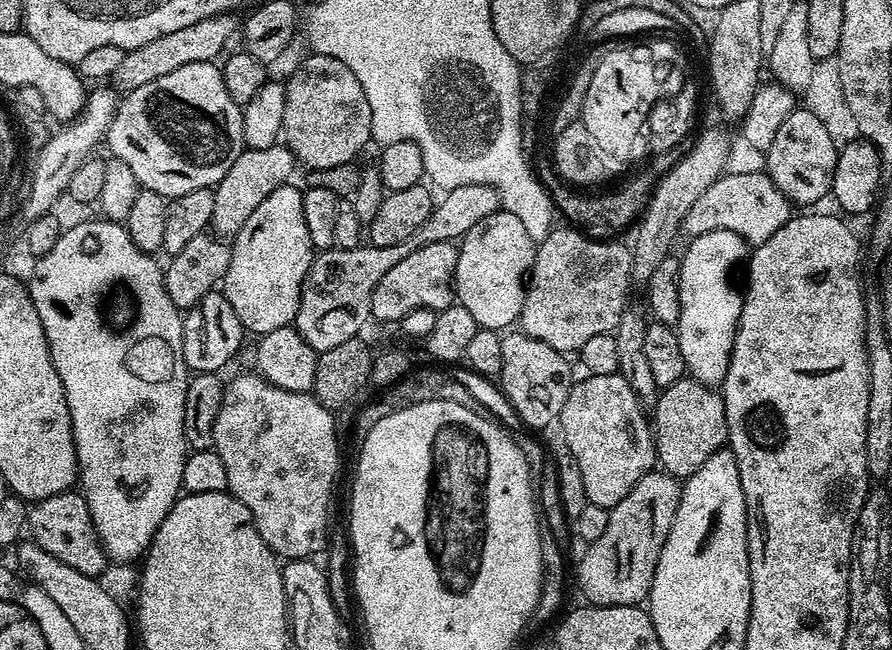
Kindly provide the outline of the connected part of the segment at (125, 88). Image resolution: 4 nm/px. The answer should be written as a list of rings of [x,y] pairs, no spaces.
[[[232,14],[211,16],[204,18],[202,22],[194,22],[194,26],[174,30],[174,34],[162,34],[162,38],[154,38],[154,42],[146,42],[146,46],[127,49],[122,62],[118,65],[118,70],[114,70],[114,74],[110,77],[111,83],[121,93],[127,94],[138,90],[138,86],[146,86],[146,82],[154,82],[154,78],[163,78],[165,74],[178,70],[178,66],[190,66],[190,62],[215,61],[225,51],[223,48],[231,42],[232,35],[235,32],[237,35],[236,18]]]

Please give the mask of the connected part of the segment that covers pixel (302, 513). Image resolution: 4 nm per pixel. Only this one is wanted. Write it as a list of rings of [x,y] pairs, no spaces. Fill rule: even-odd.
[[[259,374],[252,376],[236,376],[231,381],[227,381],[222,398],[222,406],[218,410],[218,418],[214,422],[214,438],[212,448],[222,458],[222,463],[226,466],[226,478],[228,479],[228,491],[250,510],[254,526],[258,534],[262,534],[262,542],[270,546],[270,550],[275,552],[277,557],[285,561],[304,560],[315,557],[315,552],[323,553],[326,548],[326,541],[329,539],[328,532],[328,507],[332,504],[332,487],[336,484],[336,475],[340,472],[340,444],[336,441],[336,420],[333,413],[326,407],[319,404],[312,392],[291,392],[282,390],[274,386],[269,380],[265,380]]]

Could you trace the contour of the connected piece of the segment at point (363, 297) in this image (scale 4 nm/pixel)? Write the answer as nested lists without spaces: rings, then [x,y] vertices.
[[[471,184],[449,189],[441,202],[433,207],[429,218],[400,243],[374,247],[361,244],[352,248],[330,248],[319,251],[301,289],[299,308],[294,327],[318,354],[332,350],[355,339],[371,319],[374,287],[393,266],[430,242],[457,241],[481,220],[499,211],[502,198],[496,188],[485,184]]]

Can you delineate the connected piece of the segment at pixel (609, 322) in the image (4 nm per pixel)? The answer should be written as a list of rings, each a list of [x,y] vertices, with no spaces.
[[[555,227],[535,249],[518,322],[521,331],[528,336],[554,346],[559,352],[572,354],[578,352],[595,335],[616,330],[628,306],[628,290],[632,288],[632,251],[629,245],[624,246],[620,240],[593,240],[579,229],[563,227]]]

